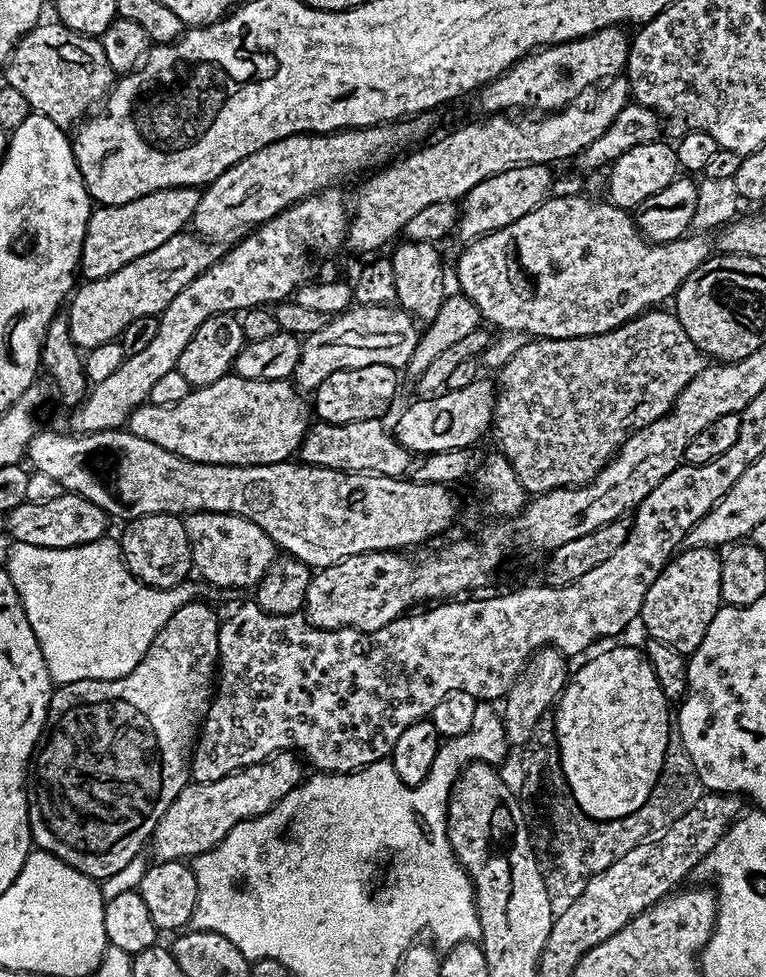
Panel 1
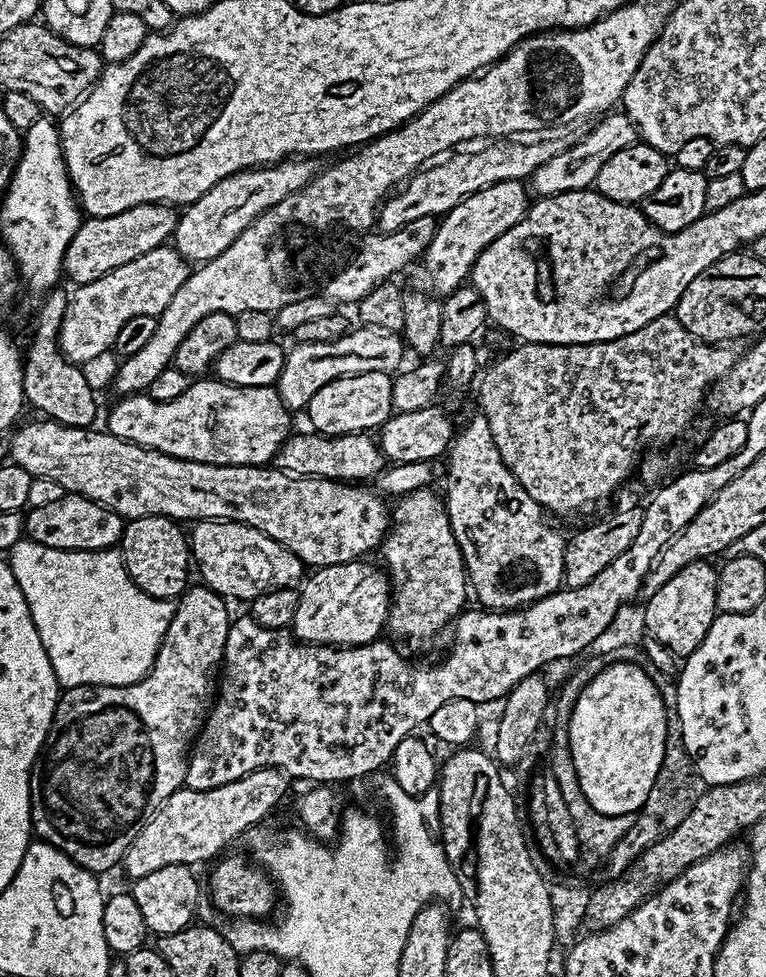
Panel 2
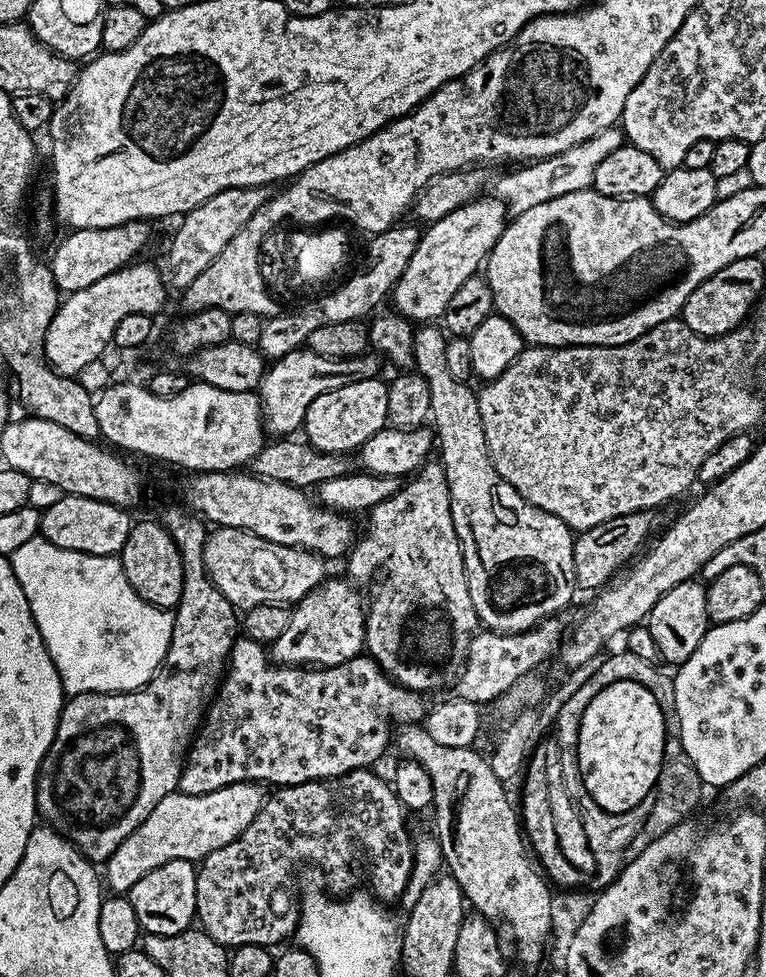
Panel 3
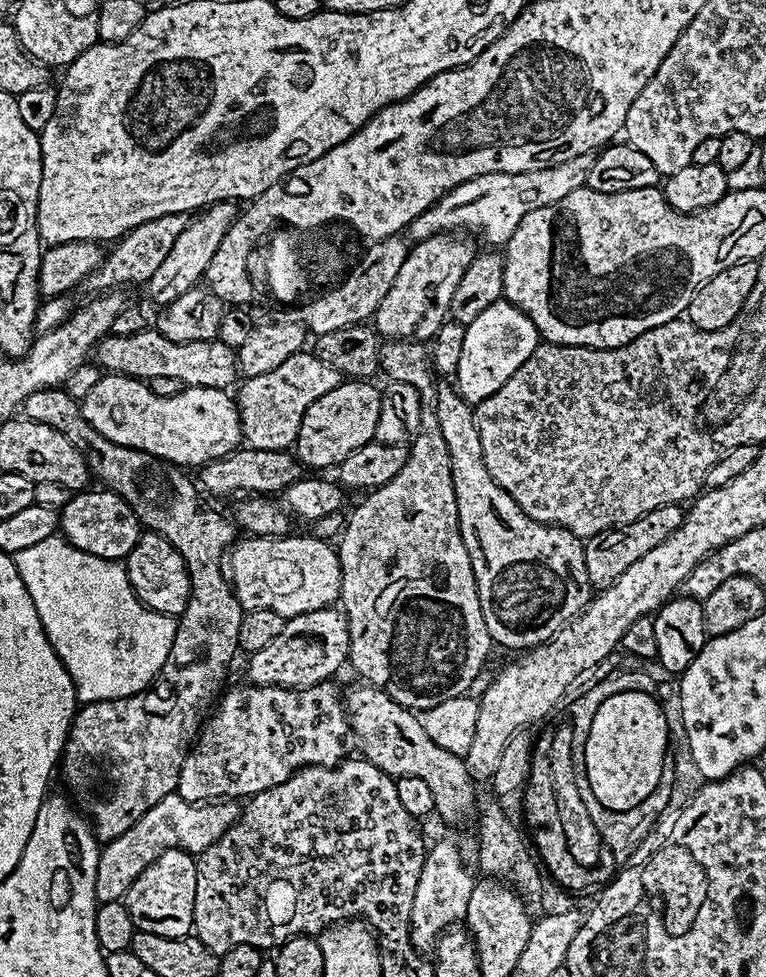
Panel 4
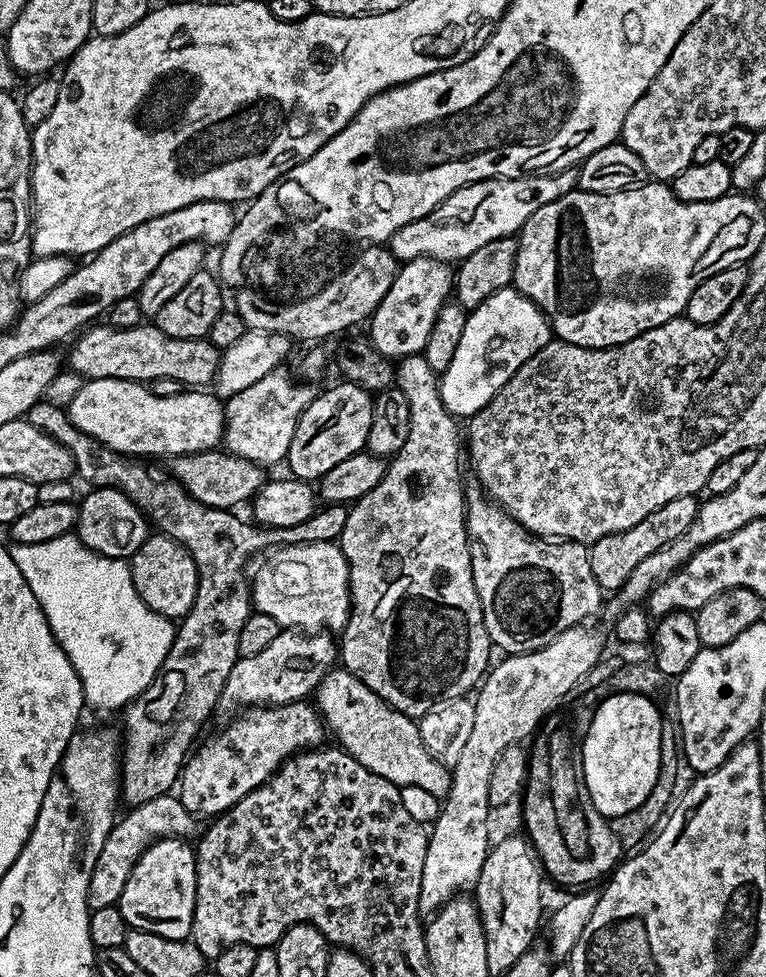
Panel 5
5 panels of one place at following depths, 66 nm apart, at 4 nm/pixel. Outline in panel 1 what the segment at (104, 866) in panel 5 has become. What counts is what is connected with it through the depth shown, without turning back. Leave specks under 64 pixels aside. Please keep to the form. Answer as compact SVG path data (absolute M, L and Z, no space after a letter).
M289 750L275 752L262 762L240 768L226 778L218 778L218 782L189 782L178 798L170 802L166 814L162 814L158 826L152 831L150 852L152 848L157 861L187 861L201 852L210 851L222 842L222 838L226 838L226 834L230 834L234 826L238 826L238 822L266 814L279 800L286 798L286 794L301 783L305 775L303 767L301 757Z

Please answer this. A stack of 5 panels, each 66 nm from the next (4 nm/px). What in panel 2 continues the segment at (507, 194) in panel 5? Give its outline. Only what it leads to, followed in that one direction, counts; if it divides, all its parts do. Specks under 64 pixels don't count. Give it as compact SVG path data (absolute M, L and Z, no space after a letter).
M622 110L609 111L593 124L596 125L577 144L572 144L569 148L568 145L561 147L558 155L532 172L530 188L537 197L576 194L581 190L591 189L598 178L598 170L602 170L602 166L610 162L610 158L614 158L618 150L626 150L631 144L637 143L638 133L634 122Z

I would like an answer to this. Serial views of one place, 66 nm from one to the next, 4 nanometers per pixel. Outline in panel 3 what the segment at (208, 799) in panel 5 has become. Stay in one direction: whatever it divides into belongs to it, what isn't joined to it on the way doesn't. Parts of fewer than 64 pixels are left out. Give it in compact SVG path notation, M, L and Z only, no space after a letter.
M243 638L244 640L237 639L235 643L233 643L230 649L230 659L226 664L226 671L222 676L222 683L219 685L218 691L210 705L207 709L206 715L194 737L194 743L189 747L187 757L184 762L184 772L180 775L180 787L179 791L185 792L186 794L190 794L191 796L197 796L198 794L206 794L210 790L222 790L222 786L230 786L231 784L237 784L238 782L246 782L247 780L255 780L257 782L263 782L268 786L287 786L290 784L305 784L306 782L310 782L311 780L328 780L331 776L341 776L342 774L346 774L347 772L354 771L355 768L368 768L372 766L372 763L375 762L376 759L379 758L380 755L383 754L384 751L388 748L388 739L393 739L394 736L394 728L392 732L392 724L391 720L397 720L397 725L407 726L409 724L414 724L420 721L423 721L426 715L426 704L423 704L421 693L412 691L411 688L405 688L403 684L392 679L391 676L388 675L387 672L384 671L383 668L380 667L380 664L377 660L373 660L371 656L367 654L361 654L359 656L355 656L354 658L350 658L349 660L343 660L340 664L330 664L327 666L281 666L275 662L270 662L269 653L266 651L265 645L259 644L256 640L251 638Z

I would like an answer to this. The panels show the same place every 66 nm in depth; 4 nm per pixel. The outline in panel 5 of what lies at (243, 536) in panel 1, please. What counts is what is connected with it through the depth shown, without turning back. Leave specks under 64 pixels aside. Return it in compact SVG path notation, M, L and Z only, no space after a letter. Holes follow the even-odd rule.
M317 542L315 544L290 544L280 546L271 553L272 557L256 572L256 577L250 580L250 603L257 612L270 614L288 630L324 630L329 624L337 630L346 624L346 613L350 608L350 592L348 586L348 563L339 547L332 542ZM292 584L296 584L296 608L284 608L280 600L284 600L284 592L292 592Z

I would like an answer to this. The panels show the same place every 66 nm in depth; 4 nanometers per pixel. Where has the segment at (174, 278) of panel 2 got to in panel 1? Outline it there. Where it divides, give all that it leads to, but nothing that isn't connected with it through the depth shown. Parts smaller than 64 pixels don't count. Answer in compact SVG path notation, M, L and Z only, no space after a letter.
M183 230L158 249L126 262L108 277L81 283L71 293L69 308L66 308L72 343L81 350L91 350L115 341L134 318L159 316L180 291L190 286L190 282L194 282L194 278L198 278L198 274L206 271L221 255L219 243Z

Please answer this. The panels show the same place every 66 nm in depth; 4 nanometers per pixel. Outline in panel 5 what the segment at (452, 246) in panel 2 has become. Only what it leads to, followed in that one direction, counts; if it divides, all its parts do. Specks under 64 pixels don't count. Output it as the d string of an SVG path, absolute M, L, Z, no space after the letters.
M423 256L413 260L405 260L399 265L394 282L390 290L386 290L386 298L376 307L370 317L372 333L370 339L374 347L383 356L399 358L401 356L415 356L423 353L428 346L428 339L434 330L434 322L438 314L443 310L444 305L449 303L454 292L454 268L449 261L439 260L437 256Z

